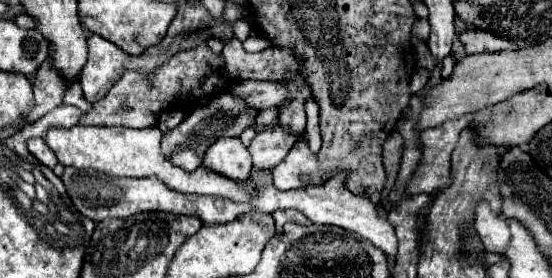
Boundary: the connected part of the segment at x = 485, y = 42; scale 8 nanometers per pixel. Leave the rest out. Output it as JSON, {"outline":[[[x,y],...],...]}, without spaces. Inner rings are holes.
{"outline":[[[466,29],[460,33],[460,41],[466,49],[468,55],[474,53],[484,53],[484,51],[504,51],[504,49],[514,49],[514,45],[502,37],[496,37],[488,31],[482,29]]]}

